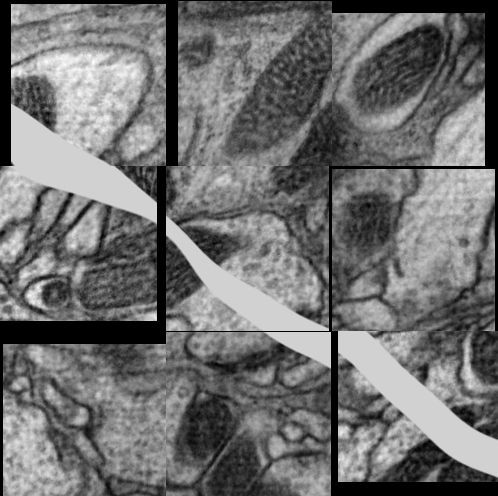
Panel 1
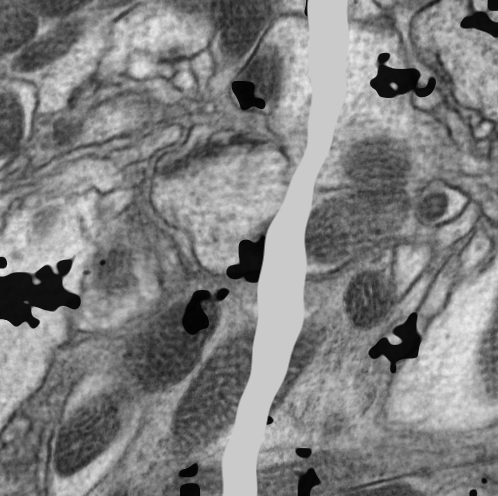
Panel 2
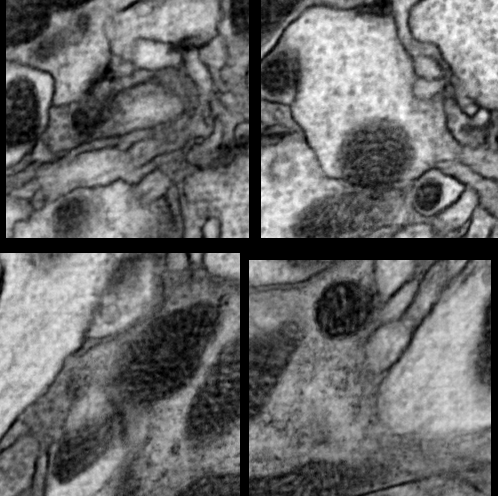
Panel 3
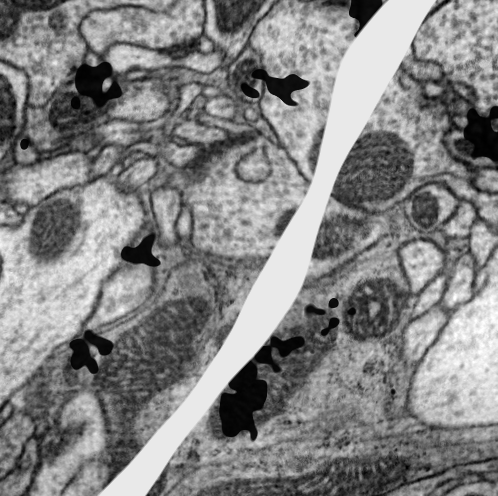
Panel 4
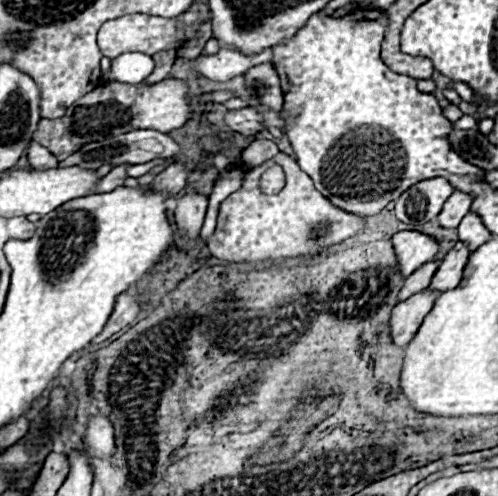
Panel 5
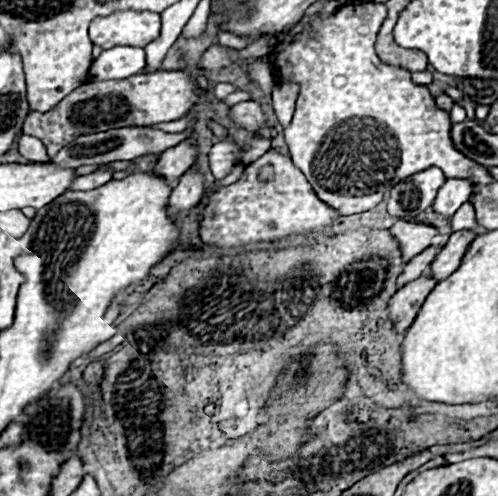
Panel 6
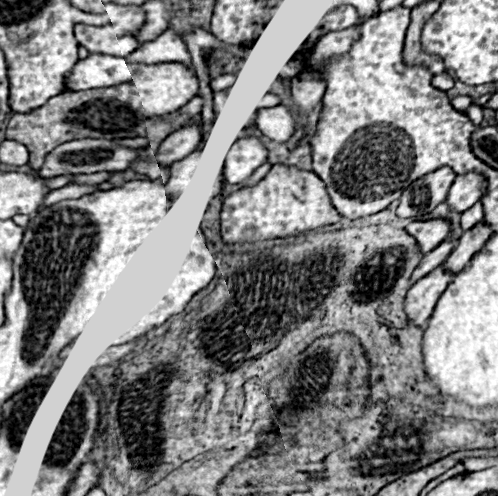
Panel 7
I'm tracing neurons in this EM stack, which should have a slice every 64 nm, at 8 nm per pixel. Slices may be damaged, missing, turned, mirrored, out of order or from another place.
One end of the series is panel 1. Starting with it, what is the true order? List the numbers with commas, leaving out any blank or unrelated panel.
1, 2, 3, 4, 5, 6, 7

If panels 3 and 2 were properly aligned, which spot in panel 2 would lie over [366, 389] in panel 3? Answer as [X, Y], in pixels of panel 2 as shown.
[383, 378]

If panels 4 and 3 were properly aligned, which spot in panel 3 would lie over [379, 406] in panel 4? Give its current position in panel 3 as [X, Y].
[355, 407]

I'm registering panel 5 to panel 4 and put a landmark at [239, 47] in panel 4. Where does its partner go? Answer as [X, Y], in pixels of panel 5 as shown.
[255, 57]

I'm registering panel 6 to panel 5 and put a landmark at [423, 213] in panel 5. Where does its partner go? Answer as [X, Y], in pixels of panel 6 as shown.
[416, 205]

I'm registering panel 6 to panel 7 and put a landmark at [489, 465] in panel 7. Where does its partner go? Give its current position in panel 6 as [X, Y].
[464, 456]

